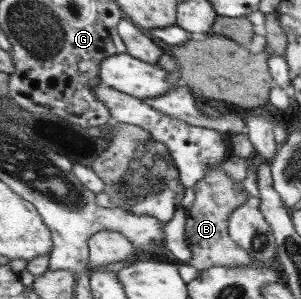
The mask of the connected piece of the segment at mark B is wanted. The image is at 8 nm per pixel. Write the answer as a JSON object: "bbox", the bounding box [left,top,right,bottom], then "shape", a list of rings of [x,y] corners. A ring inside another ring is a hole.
{"bbox":[185,166,255,274],"shape":[[[211,166],[205,178],[199,180],[194,186],[195,204],[185,210],[185,243],[191,250],[191,258],[187,262],[193,266],[199,274],[216,266],[242,267],[252,265],[255,260],[251,258],[249,251],[239,246],[229,232],[229,217],[237,207],[243,203],[250,203],[249,196],[244,189],[242,182],[235,182],[223,168]]]}

